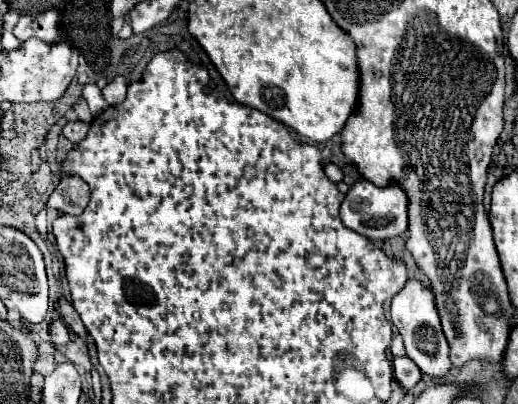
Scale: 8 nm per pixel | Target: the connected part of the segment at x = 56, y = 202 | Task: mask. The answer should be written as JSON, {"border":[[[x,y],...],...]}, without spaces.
{"border":[[[65,176],[59,186],[55,188],[55,192],[49,198],[49,208],[55,208],[63,214],[71,214],[71,216],[79,216],[87,202],[89,202],[89,186],[83,178],[79,176]]]}

